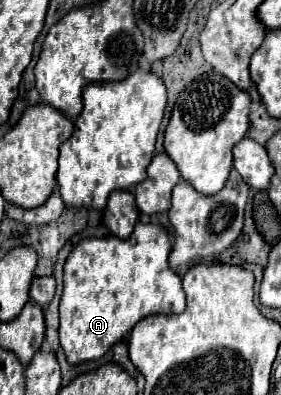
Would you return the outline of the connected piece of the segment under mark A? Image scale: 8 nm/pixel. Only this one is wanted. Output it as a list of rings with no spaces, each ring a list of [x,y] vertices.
[[[141,221],[127,239],[83,239],[73,247],[65,261],[59,305],[59,339],[71,365],[99,359],[147,315],[181,313],[185,309],[181,277],[169,265],[171,247],[171,235],[163,225]]]

